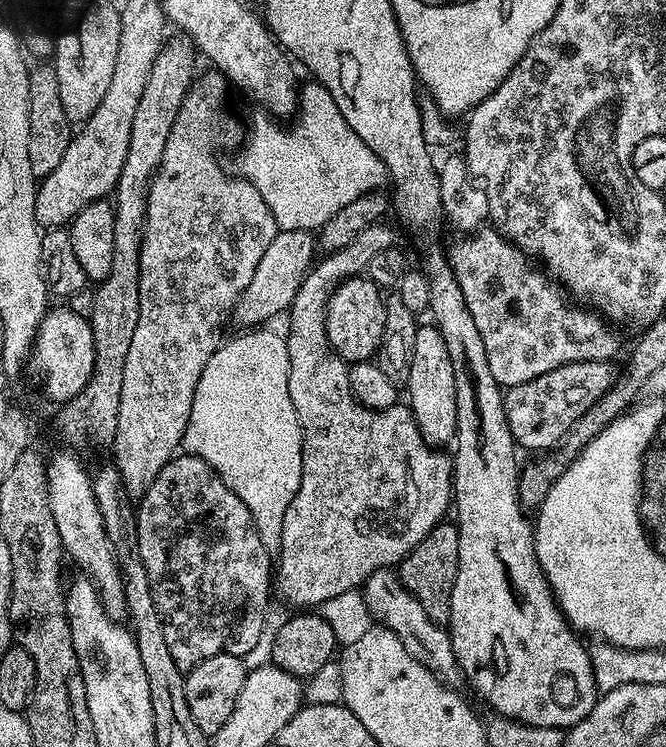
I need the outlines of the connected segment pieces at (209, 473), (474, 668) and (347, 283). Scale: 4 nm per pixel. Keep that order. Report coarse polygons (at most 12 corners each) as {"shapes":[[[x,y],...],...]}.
{"shapes":[[[202,458],[135,514],[182,670],[261,647],[274,556]],[[448,261],[456,391],[450,635],[495,715],[567,730],[589,649],[536,557],[502,386]],[[363,275],[334,290],[330,346],[349,365],[371,361],[386,330],[386,296]]]}

